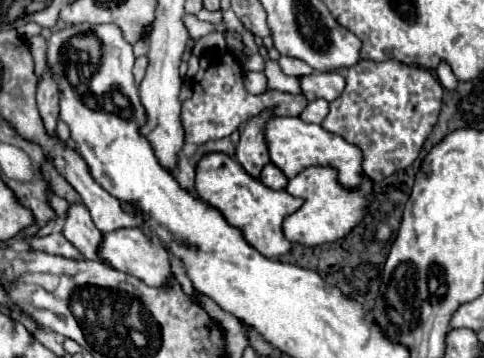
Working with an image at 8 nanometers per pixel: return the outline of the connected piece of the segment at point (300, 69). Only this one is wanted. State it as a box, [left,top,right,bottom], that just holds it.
[279,56,315,78]

